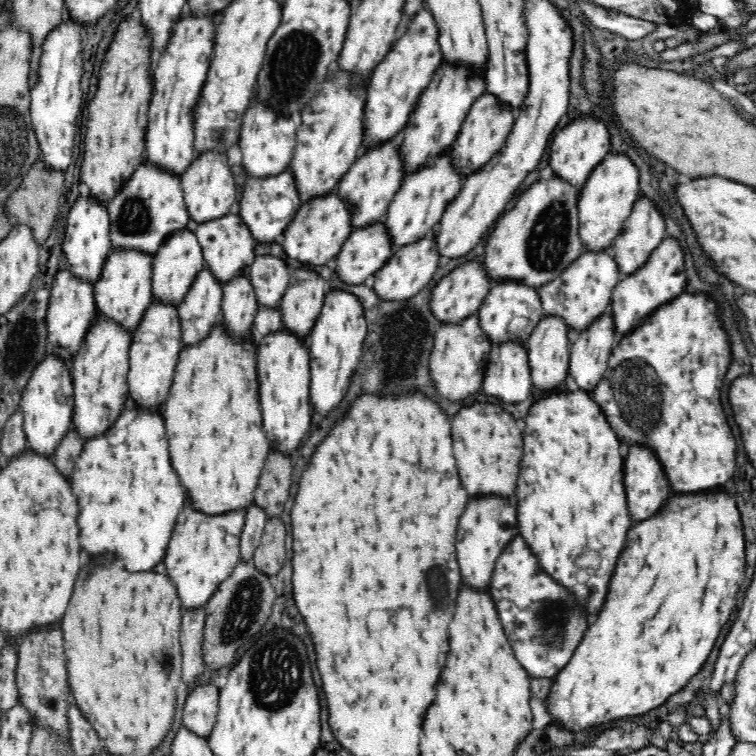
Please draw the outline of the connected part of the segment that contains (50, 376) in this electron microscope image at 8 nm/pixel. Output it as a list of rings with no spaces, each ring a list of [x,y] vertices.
[[[48,353],[39,365],[20,394],[22,430],[26,435],[29,450],[42,458],[50,458],[50,456],[54,456],[56,448],[61,445],[72,427],[73,382],[70,368],[52,354]]]

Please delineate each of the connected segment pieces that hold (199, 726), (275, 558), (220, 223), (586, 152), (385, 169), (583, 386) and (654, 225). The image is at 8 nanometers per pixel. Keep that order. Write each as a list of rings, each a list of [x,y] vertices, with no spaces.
[[[216,685],[196,687],[186,699],[183,727],[192,734],[206,739],[216,726],[218,716],[219,689]]]
[[[267,519],[251,563],[270,580],[276,578],[278,572],[282,572],[286,562],[285,536],[286,528],[280,519]]]
[[[230,213],[206,226],[198,226],[194,234],[202,247],[205,268],[214,275],[220,286],[230,284],[235,278],[248,276],[249,266],[257,257],[254,254],[256,244],[237,213]]]
[[[584,118],[584,120],[572,122],[570,126],[566,126],[554,134],[550,140],[550,151],[548,166],[552,168],[556,179],[570,185],[579,194],[586,182],[589,181],[593,170],[604,162],[607,158],[606,154],[612,152],[612,148],[610,148],[608,130],[604,128],[604,124]]]
[[[396,142],[385,144],[381,149],[372,149],[368,154],[359,155],[358,160],[340,179],[335,190],[338,199],[342,201],[342,206],[348,211],[352,232],[370,229],[370,226],[383,222],[390,203],[402,187],[403,179]]]
[[[609,310],[569,345],[568,373],[582,392],[593,392],[606,374],[614,347],[614,327]]]
[[[646,198],[636,201],[631,215],[626,219],[622,234],[614,239],[610,254],[616,263],[616,269],[618,269],[618,282],[643,269],[654,249],[657,249],[668,237],[664,220],[660,218],[660,212],[656,212],[656,210],[656,208],[652,208],[650,200],[646,200]]]

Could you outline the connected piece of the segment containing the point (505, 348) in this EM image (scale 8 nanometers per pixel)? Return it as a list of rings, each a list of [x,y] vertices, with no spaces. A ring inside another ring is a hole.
[[[514,343],[492,345],[481,392],[504,404],[520,404],[532,392],[525,347]]]

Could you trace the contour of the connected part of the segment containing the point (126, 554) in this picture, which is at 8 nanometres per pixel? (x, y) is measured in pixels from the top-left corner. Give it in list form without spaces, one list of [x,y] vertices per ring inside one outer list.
[[[128,406],[116,426],[106,434],[106,438],[98,438],[96,442],[85,442],[82,456],[76,462],[76,470],[70,478],[70,486],[74,496],[78,498],[78,544],[80,550],[90,558],[104,558],[106,568],[118,566],[130,574],[134,572],[150,572],[156,568],[166,556],[166,548],[170,544],[178,514],[184,508],[186,492],[182,490],[178,476],[172,470],[172,462],[168,458],[168,442],[166,428],[162,426],[160,416],[138,414],[138,409]]]

